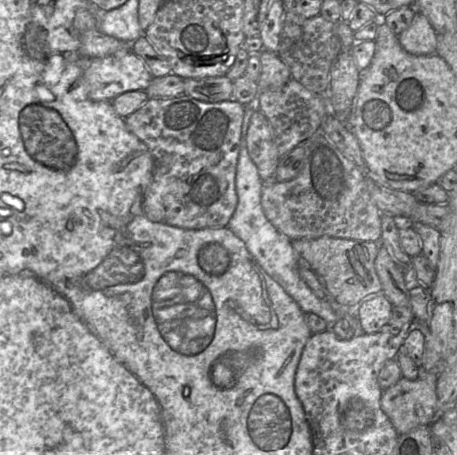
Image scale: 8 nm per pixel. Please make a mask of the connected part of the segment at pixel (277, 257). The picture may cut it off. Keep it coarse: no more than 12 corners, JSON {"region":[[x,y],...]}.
{"region":[[258,96],[244,106],[238,203],[227,227],[304,313],[340,316],[299,274],[292,241],[266,218],[262,179],[247,149]]}

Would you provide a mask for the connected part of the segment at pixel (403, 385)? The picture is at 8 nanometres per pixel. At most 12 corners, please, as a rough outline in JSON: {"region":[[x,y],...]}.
{"region":[[421,368],[383,390],[381,409],[399,435],[440,415],[437,371]]}

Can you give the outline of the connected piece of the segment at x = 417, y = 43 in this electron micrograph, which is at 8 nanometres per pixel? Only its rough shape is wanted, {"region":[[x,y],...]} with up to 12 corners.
{"region":[[417,11],[398,35],[401,46],[416,56],[437,52],[437,32]]}

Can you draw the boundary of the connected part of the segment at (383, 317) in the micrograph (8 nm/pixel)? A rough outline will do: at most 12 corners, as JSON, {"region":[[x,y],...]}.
{"region":[[383,293],[355,308],[365,334],[378,332],[393,305]]}

